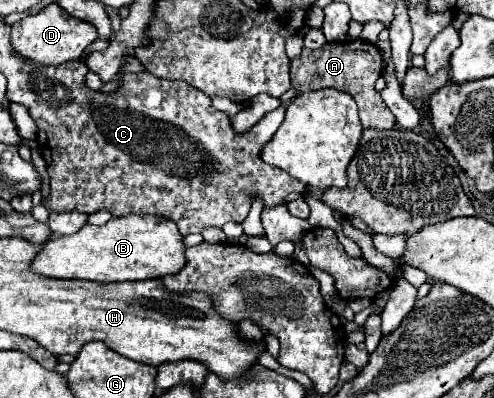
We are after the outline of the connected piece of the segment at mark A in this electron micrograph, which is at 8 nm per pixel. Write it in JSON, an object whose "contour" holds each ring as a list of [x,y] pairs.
{"contour":[[[342,41],[342,43],[328,43],[322,49],[302,49],[302,53],[292,59],[292,85],[298,91],[312,91],[312,89],[324,89],[324,87],[336,87],[338,91],[344,91],[354,97],[358,109],[360,109],[360,121],[364,127],[378,127],[378,129],[392,129],[394,127],[394,115],[384,105],[380,93],[374,89],[376,79],[382,75],[382,55],[380,49],[368,41]]]}

